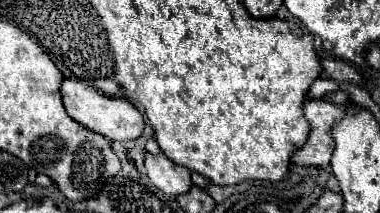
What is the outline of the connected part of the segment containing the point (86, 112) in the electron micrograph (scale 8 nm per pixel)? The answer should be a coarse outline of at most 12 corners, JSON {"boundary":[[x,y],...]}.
{"boundary":[[63,79],[67,115],[109,141],[137,139],[145,127],[127,99]]}

